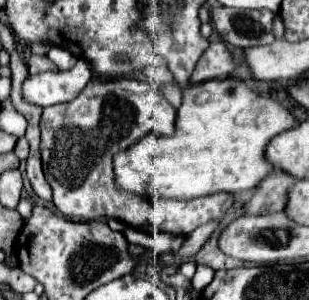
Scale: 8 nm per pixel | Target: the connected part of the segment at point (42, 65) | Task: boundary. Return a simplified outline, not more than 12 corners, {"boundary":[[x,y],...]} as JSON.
{"boundary":[[31,55],[27,65],[31,75],[57,71],[47,57]]}

